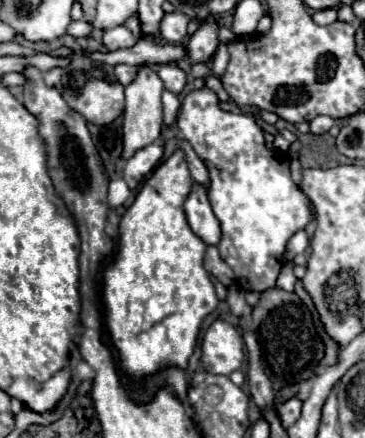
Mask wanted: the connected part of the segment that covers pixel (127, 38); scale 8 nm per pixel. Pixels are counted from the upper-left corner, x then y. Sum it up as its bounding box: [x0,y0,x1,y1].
[103,27,137,51]

